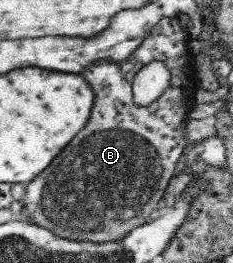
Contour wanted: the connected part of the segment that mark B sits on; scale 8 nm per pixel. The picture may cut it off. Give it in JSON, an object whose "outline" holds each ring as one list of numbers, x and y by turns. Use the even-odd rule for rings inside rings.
{"outline":[[178,16,163,17,145,36,145,39,122,61,101,58,85,66,83,73,89,77,95,92,95,107,89,125,81,129,75,139,41,171,25,189,23,216,25,221,50,231,59,239,84,241,85,243,107,243,120,241,129,231,148,221,157,203,165,195,165,188,171,177,177,174,177,161,181,159,189,139,187,122,193,109,195,93,200,90,199,76,189,66,190,51,187,43,191,40,186,24],[160,61,171,73,170,87,151,105,141,107,132,99,132,82,142,67]]}

